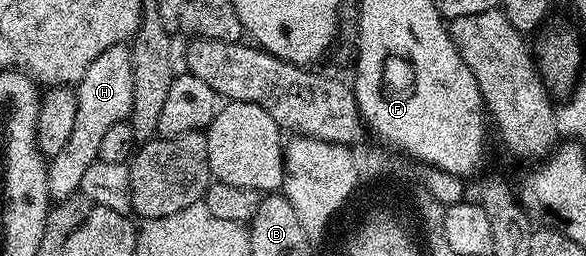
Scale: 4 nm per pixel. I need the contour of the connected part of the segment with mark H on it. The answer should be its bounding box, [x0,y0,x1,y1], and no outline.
[47,44,133,201]

